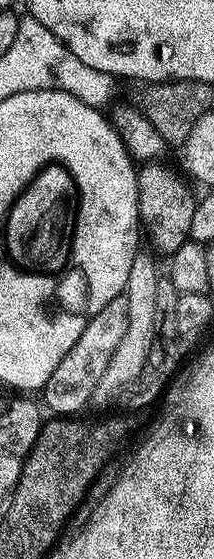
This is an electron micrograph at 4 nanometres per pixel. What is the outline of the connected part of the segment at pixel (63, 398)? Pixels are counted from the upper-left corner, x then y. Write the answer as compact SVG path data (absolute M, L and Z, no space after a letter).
M124 297L110 300L102 312L98 312L82 328L82 336L78 336L78 341L74 343L74 348L62 356L58 363L58 368L54 368L50 380L46 380L42 397L43 405L52 409L51 413L56 416L76 416L79 410L89 405L95 385L106 372L110 360L114 356L114 348L118 348L118 340L126 333L126 320L128 319L128 309Z

